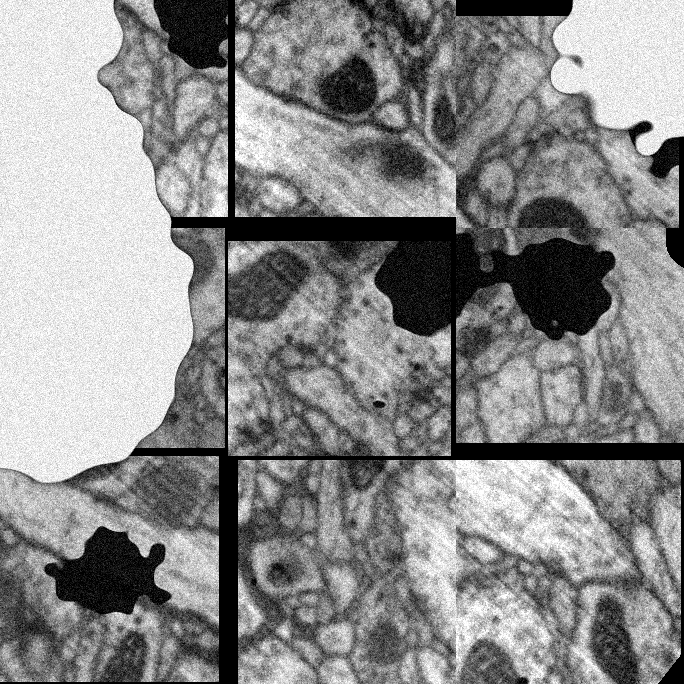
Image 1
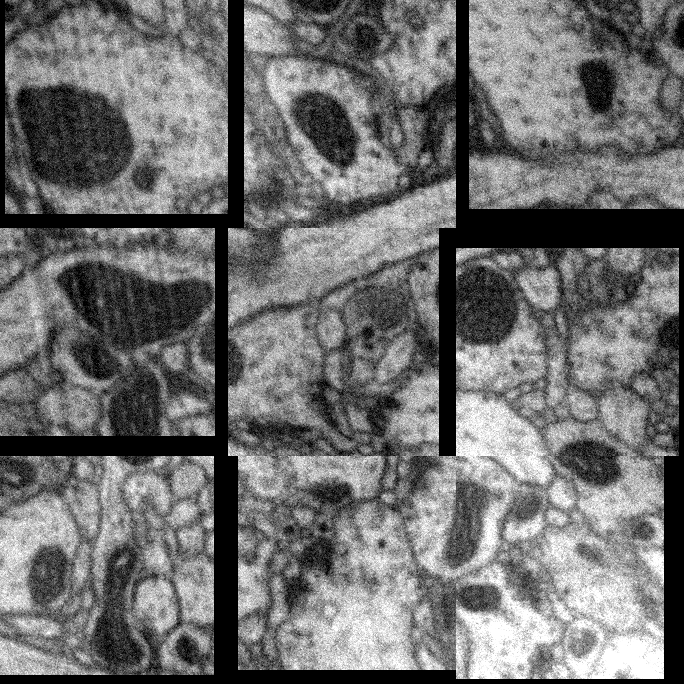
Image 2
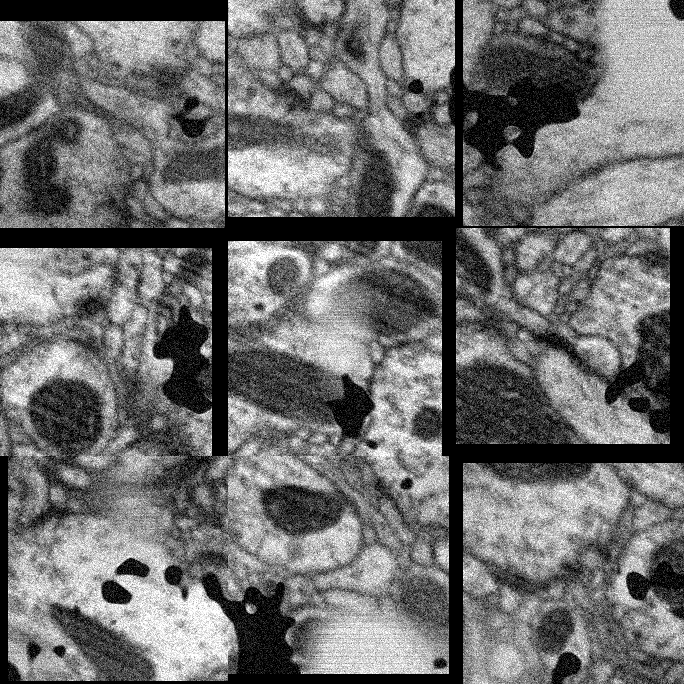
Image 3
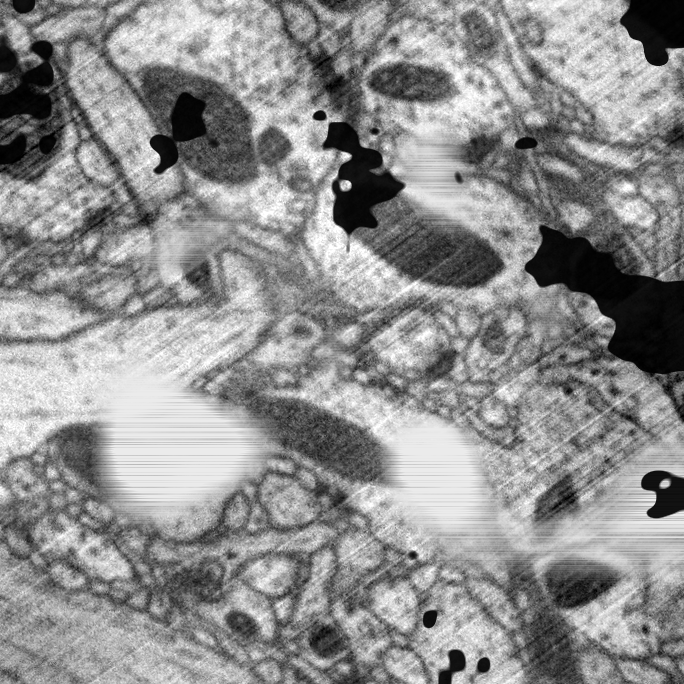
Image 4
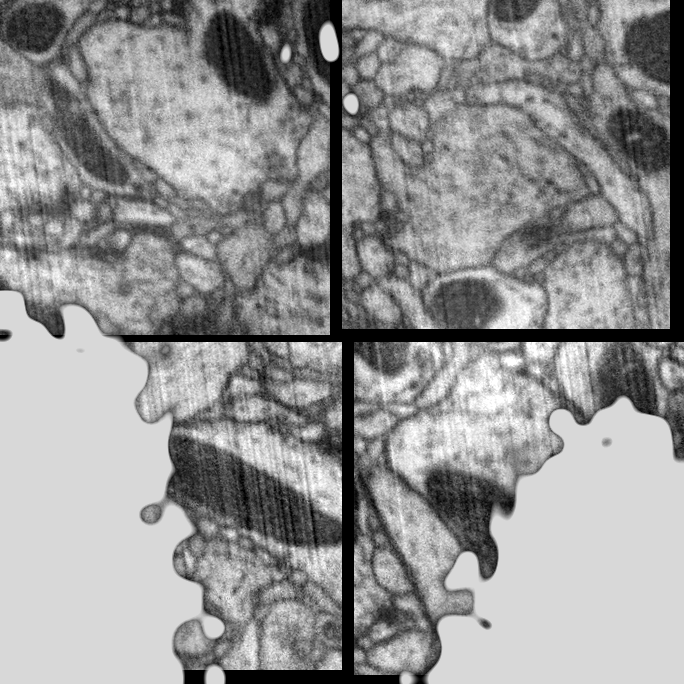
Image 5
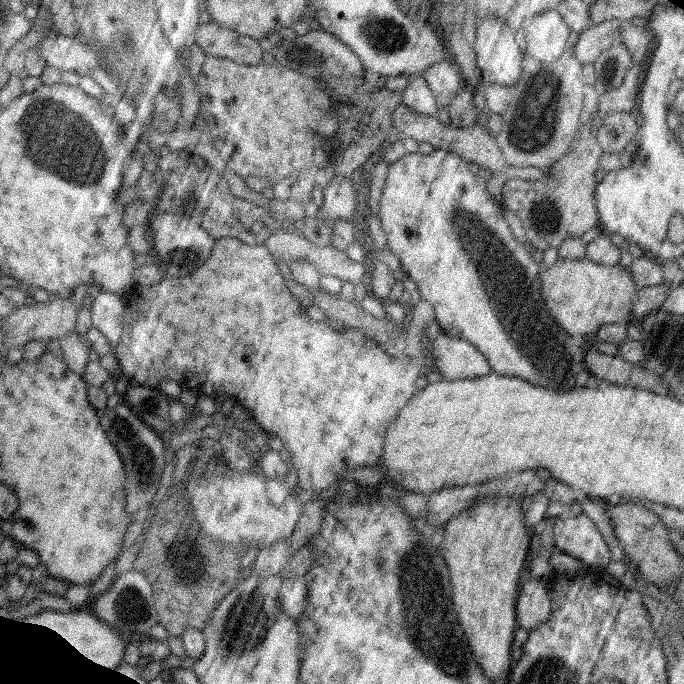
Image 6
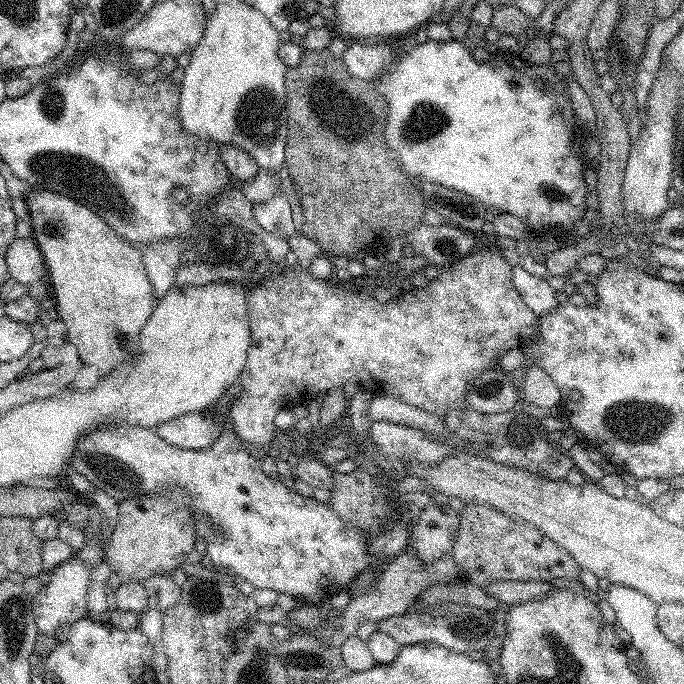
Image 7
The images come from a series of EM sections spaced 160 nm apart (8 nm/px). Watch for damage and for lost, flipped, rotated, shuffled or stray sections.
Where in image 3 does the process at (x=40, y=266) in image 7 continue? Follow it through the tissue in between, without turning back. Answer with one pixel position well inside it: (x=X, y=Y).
(x=601, y=354)

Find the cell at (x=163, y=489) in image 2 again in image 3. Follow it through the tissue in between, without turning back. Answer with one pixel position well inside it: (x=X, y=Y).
(x=344, y=85)

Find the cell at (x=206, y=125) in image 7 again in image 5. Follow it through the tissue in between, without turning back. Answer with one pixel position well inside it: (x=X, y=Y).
(x=604, y=369)

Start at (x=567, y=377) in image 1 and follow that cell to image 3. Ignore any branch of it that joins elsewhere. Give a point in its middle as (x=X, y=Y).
(x=320, y=0)

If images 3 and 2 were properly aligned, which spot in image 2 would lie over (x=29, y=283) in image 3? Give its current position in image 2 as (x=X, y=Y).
(x=482, y=451)

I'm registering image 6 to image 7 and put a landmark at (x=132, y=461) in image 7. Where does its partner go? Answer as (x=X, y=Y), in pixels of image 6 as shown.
(x=541, y=372)

